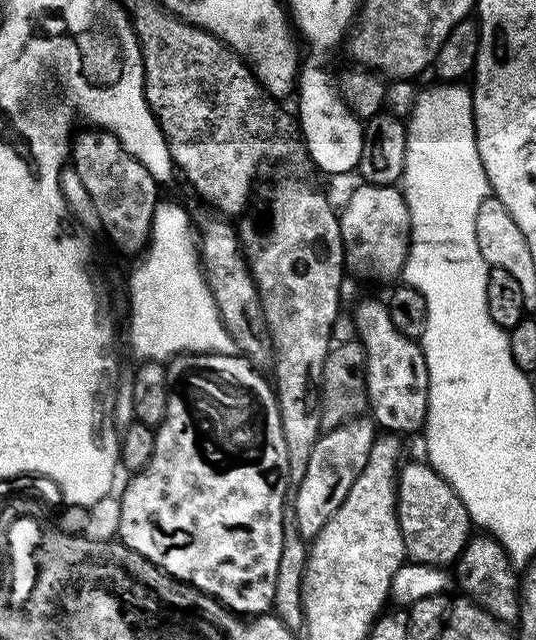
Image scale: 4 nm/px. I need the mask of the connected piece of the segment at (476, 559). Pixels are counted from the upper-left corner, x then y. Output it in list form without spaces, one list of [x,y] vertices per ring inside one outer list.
[[[478,532],[467,537],[462,554],[458,557],[456,582],[462,585],[461,593],[469,596],[479,606],[483,606],[496,620],[507,624],[517,623],[518,599],[520,597],[520,574],[511,562],[506,549],[485,532]]]

